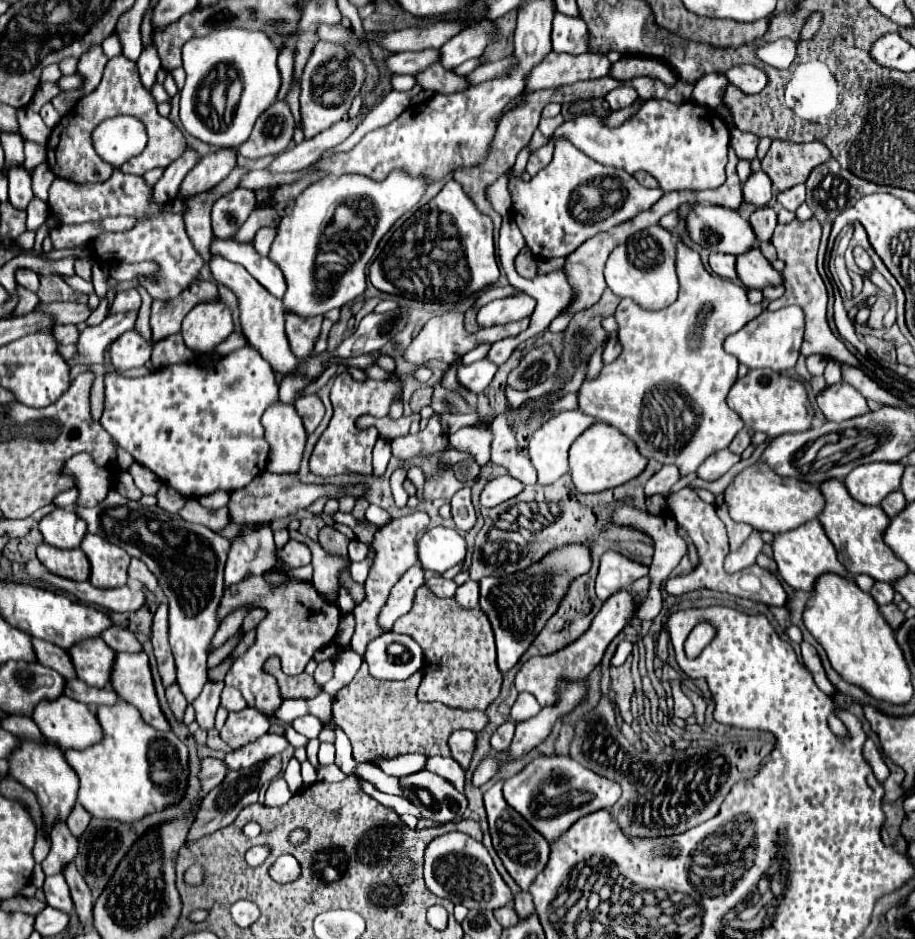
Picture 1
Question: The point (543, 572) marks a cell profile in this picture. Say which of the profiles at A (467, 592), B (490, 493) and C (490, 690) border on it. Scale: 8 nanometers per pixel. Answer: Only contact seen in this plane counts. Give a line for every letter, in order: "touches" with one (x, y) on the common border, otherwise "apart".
A: touches (479, 593)
B: apart
C: touches (494, 638)

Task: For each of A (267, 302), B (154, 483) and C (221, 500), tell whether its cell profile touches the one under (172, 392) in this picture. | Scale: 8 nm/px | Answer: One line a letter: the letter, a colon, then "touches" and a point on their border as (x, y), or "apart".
A: touches (261, 356)
B: touches (151, 471)
C: touches (214, 491)

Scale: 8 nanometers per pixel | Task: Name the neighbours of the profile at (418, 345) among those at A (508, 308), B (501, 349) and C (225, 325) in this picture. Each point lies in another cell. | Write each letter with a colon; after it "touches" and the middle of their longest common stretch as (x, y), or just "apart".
A: touches (505, 323)
B: touches (506, 337)
C: apart

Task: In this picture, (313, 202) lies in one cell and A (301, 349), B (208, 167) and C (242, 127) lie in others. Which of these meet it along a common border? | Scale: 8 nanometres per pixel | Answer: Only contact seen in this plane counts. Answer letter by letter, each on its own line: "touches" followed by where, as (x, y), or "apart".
A: touches (304, 317)
B: apart
C: apart

